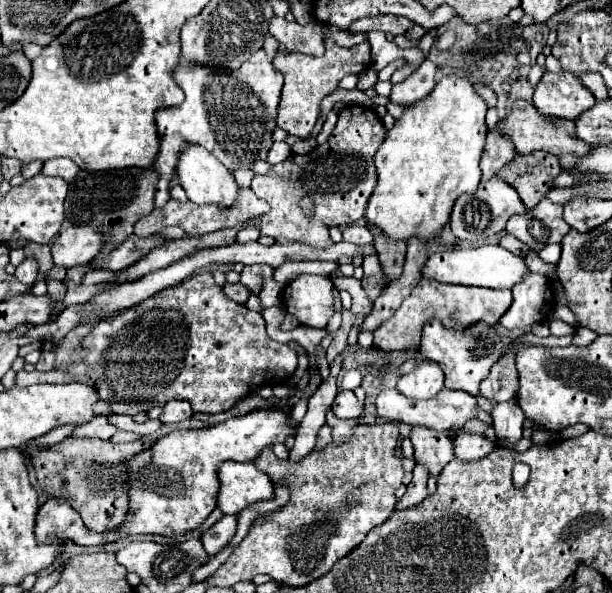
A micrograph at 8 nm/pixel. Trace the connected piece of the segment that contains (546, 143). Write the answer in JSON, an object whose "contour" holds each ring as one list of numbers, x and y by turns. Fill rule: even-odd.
{"contour":[[517,99,511,105,511,113,503,121,499,121,499,129,505,135,509,135,509,139,517,147,517,153,531,153,531,151,537,151,537,149,543,149,543,151,547,151,555,157,559,157,563,153,577,153,577,155,589,153,589,145,581,139,575,139,573,121,559,119,559,117,543,117,535,109,535,105,531,101,525,101,525,99]]}

